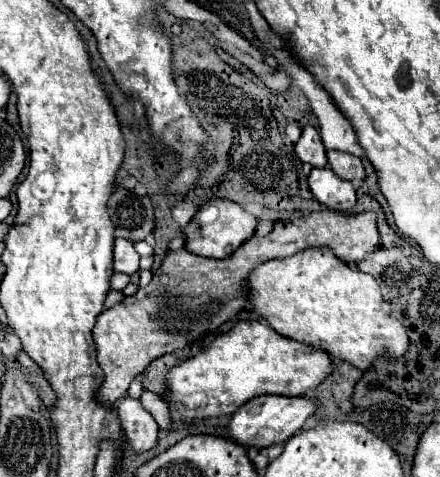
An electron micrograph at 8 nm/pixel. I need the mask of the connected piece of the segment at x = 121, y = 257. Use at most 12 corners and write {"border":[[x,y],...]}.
{"border":[[127,238],[115,240],[115,270],[139,270],[139,254]]}

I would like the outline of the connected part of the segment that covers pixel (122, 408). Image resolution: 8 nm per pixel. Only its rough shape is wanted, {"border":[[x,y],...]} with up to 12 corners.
{"border":[[137,398],[117,404],[135,452],[157,444],[159,426]]}

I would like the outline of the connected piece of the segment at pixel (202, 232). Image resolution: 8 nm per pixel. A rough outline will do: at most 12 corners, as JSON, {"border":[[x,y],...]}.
{"border":[[211,198],[187,224],[187,250],[227,258],[253,238],[257,218]]}

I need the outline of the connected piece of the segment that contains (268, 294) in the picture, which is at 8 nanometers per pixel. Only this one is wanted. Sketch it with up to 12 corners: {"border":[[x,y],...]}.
{"border":[[331,250],[259,264],[251,304],[359,370],[409,336]]}

